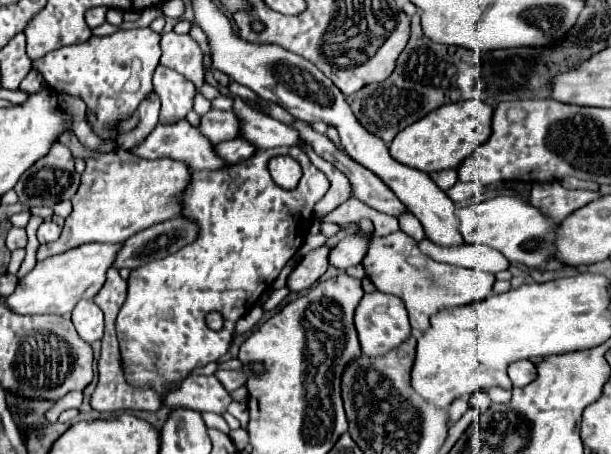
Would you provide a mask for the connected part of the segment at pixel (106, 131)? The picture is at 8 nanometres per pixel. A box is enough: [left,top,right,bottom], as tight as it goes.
[32,27,160,141]

